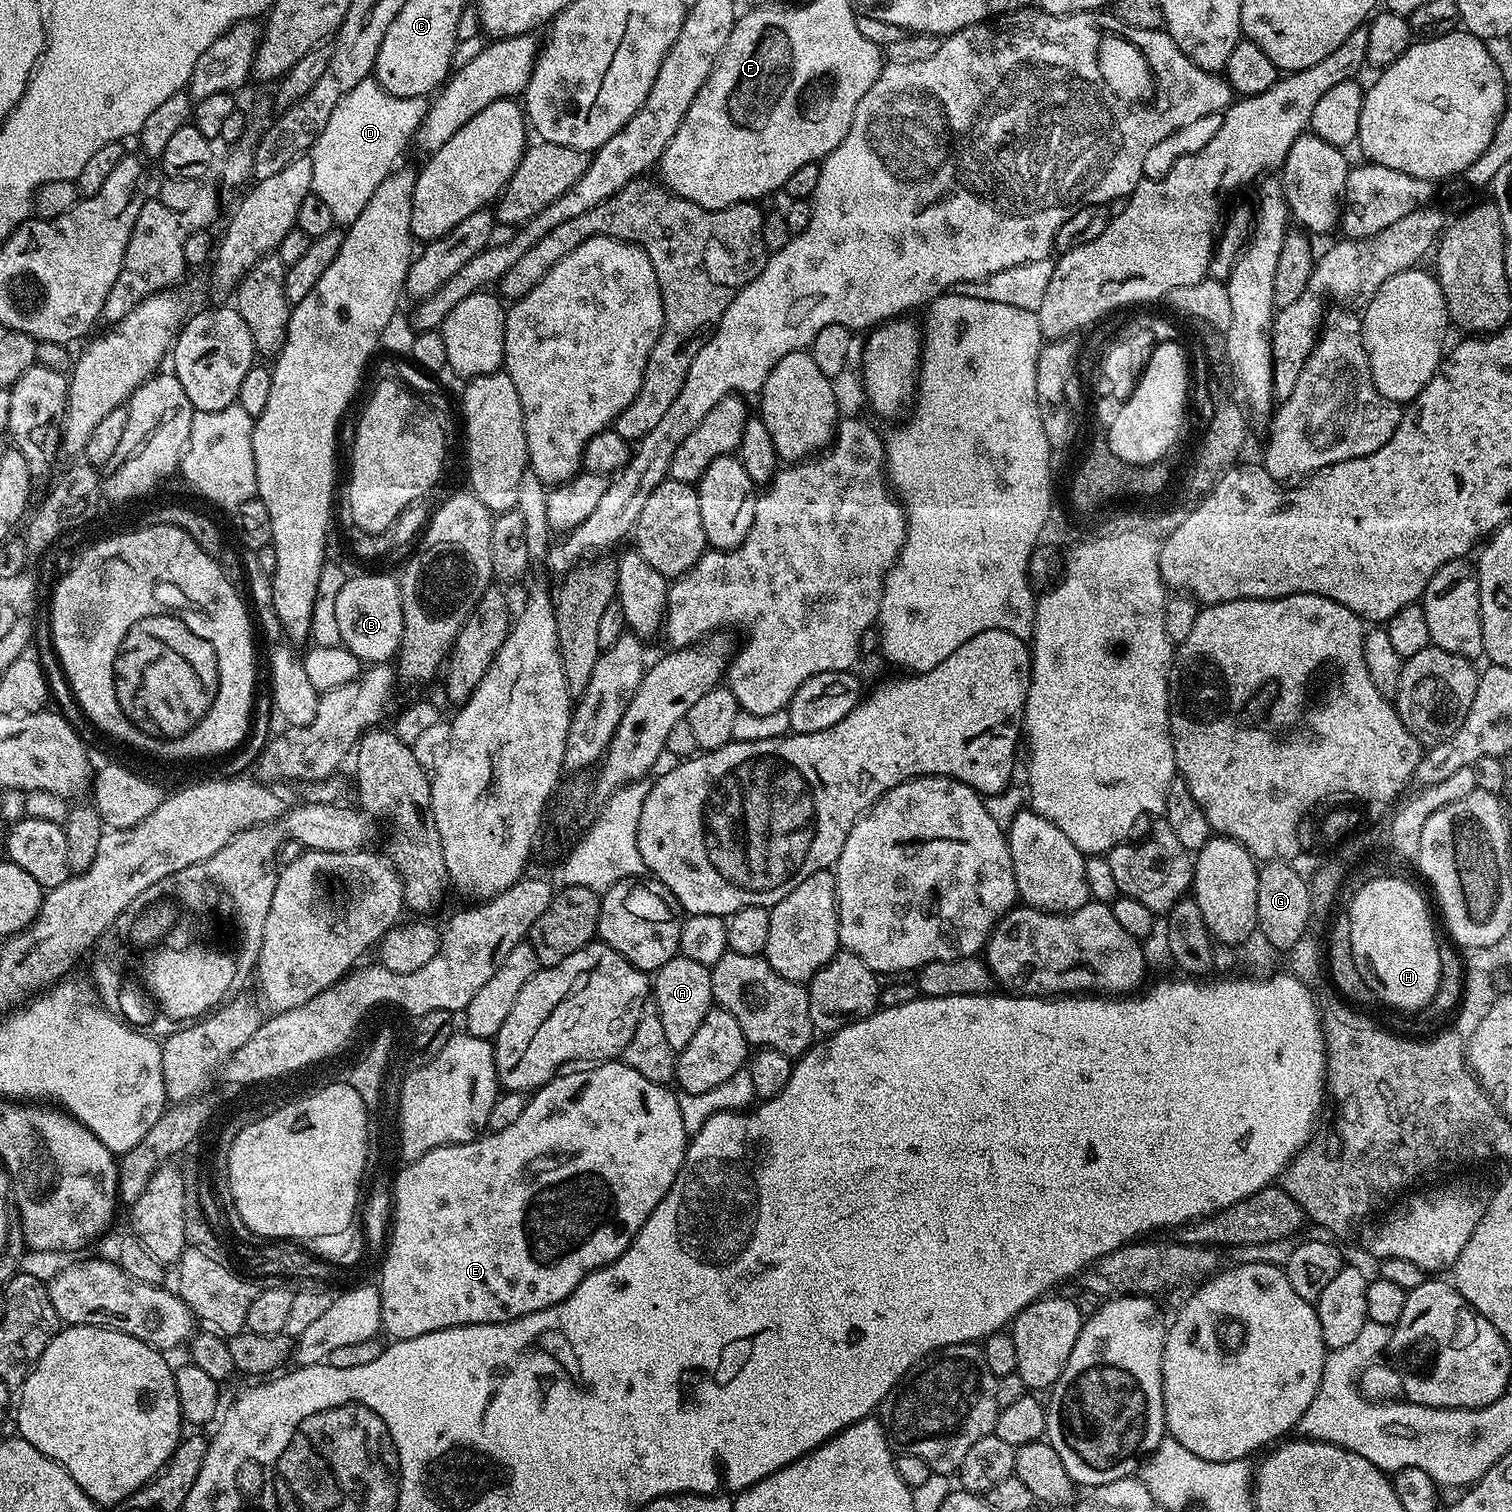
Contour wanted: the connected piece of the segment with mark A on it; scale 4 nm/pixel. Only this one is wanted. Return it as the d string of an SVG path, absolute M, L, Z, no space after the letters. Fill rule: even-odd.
M677 954L654 973L650 984L650 992L658 1006L658 1014L662 1018L662 1027L666 1034L666 1042L676 1053L686 1047L690 1038L702 1026L702 1018L714 1007L712 998L712 974L709 965L694 962L694 958L686 958Z

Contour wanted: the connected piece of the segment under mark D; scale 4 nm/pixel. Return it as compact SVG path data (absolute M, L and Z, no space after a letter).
M375 79L360 80L354 90L347 92L334 106L334 114L330 114L330 122L326 122L326 130L318 134L316 143L310 149L312 157L312 191L330 210L333 221L337 225L347 226L362 214L370 194L374 192L384 180L393 175L392 167L396 159L404 152L407 144L413 143L418 126L428 113L430 103L428 96L391 96L385 88L381 88Z

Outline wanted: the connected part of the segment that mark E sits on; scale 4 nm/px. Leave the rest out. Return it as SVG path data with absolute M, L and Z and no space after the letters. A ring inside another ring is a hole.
M596 1062L581 1068L584 1068L581 1072L568 1070L557 1074L547 1084L535 1089L528 1096L526 1110L522 1110L519 1118L506 1126L506 1130L481 1134L465 1144L443 1144L422 1158L405 1163L395 1173L396 1217L392 1254L378 1268L382 1302L380 1322L383 1331L388 1331L393 1341L418 1338L427 1332L461 1328L467 1324L505 1324L507 1320L517 1320L562 1302L580 1285L582 1278L614 1262L627 1250L638 1230L642 1230L646 1218L650 1218L670 1186L674 1186L674 1178L680 1172L690 1139L686 1126L682 1126L682 1110L678 1110L677 1093L671 1092L671 1087L650 1082L650 1078L642 1078L638 1070L623 1062Z

